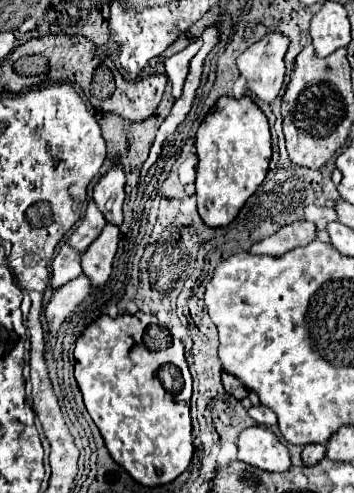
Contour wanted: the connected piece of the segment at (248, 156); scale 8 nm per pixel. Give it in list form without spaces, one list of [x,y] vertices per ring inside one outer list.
[[[243,96],[241,100],[235,98],[219,98],[217,104],[209,110],[205,120],[201,122],[197,130],[197,210],[205,226],[209,228],[221,228],[227,226],[235,220],[243,204],[249,200],[249,196],[261,186],[261,182],[267,176],[269,160],[271,160],[271,134],[269,134],[269,124],[265,114],[257,108],[257,104],[249,98]]]

